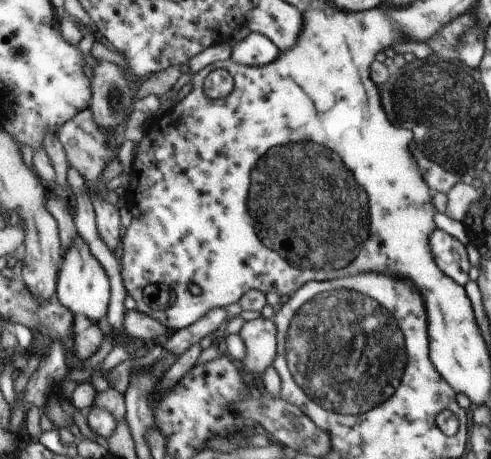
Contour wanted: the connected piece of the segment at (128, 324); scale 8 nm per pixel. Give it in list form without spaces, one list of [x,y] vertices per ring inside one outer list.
[[[137,309],[124,310],[121,326],[127,335],[143,340],[145,343],[153,344],[154,339],[160,334],[169,334],[169,330],[157,319],[143,314]]]

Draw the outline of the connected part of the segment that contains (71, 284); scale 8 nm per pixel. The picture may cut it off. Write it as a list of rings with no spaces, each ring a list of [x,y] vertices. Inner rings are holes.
[[[79,236],[75,237],[71,244],[64,250],[62,268],[58,274],[58,301],[74,314],[83,314],[91,323],[97,324],[99,318],[103,318],[107,310],[107,298],[109,298],[107,275],[103,272],[98,259],[91,254],[90,247]]]

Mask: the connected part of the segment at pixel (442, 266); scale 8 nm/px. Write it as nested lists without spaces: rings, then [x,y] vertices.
[[[439,229],[430,234],[429,243],[439,270],[463,286],[470,268],[465,245]]]

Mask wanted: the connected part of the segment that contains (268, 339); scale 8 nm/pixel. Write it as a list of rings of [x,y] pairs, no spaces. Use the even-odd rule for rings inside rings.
[[[260,316],[245,321],[238,331],[246,348],[245,357],[241,360],[244,372],[261,374],[271,364],[271,360],[274,360],[277,346],[273,323]]]

